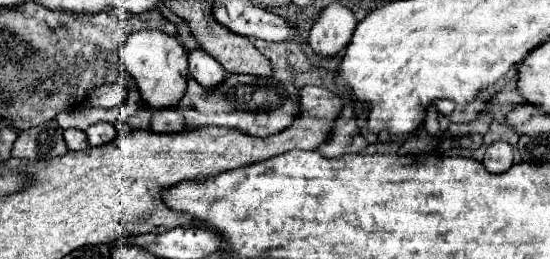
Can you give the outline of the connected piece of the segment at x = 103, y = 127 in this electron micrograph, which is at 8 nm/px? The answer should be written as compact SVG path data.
M94 123L86 129L86 135L88 135L88 143L96 147L102 143L110 143L110 139L116 139L118 131L112 123Z

